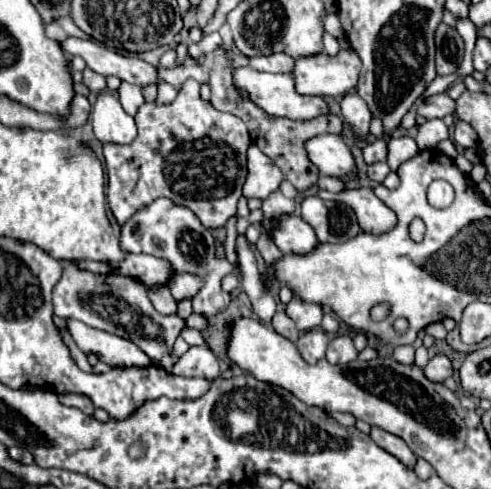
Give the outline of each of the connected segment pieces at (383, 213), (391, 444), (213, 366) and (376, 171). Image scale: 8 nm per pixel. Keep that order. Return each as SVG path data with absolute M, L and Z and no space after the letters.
M369 187L349 189L338 194L319 190L318 196L323 200L343 201L345 205L349 205L355 211L357 221L365 233L381 235L397 225L395 211L381 203L381 199L377 199L373 189Z
M371 427L369 437L371 437L379 447L383 447L383 449L389 451L391 455L395 455L395 457L397 457L401 463L405 463L407 467L415 467L415 453L407 447L407 443L405 443L401 437L393 435L393 433L387 433L387 431L381 429L381 427Z
M205 345L189 347L187 353L181 355L177 359L177 363L171 367L171 373L183 375L183 377L203 377L203 379L209 379L209 381L213 381L221 375L217 357Z
M381 161L381 163L373 163L371 167L369 167L369 177L373 179L373 181L377 181L377 183L383 183L383 179L389 175L389 165L385 163L385 161Z

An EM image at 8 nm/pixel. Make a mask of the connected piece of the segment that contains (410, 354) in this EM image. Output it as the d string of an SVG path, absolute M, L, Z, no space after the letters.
M401 345L401 347L395 349L393 357L395 357L399 363L413 365L413 363L415 363L415 349L413 349L413 345Z

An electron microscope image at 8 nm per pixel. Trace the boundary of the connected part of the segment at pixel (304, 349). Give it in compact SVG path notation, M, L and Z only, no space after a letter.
M323 329L305 331L305 333L301 333L301 337L297 341L297 349L299 349L301 357L311 365L325 357L327 345L329 345L329 339L327 339L327 333Z

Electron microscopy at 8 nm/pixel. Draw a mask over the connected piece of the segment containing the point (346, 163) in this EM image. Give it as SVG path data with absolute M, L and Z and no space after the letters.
M315 135L305 141L305 151L321 175L345 177L355 171L355 159L339 135Z

